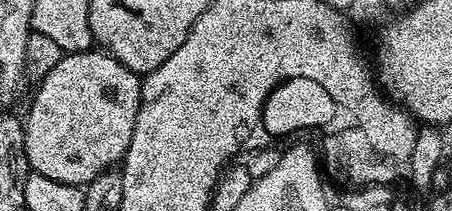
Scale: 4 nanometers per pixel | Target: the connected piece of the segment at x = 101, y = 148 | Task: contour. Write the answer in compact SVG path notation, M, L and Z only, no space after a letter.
M98 48L63 53L60 64L37 83L30 111L24 117L26 158L30 169L48 180L85 187L96 176L117 167L126 157L126 149L136 128L136 116L142 106L143 79L120 64L111 54Z

